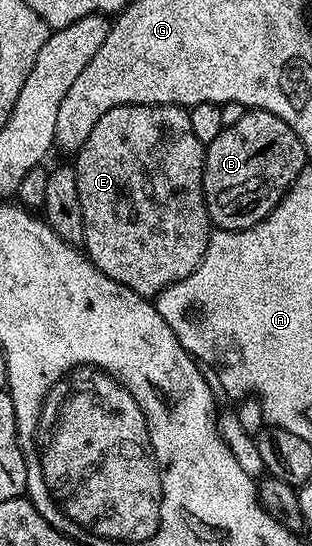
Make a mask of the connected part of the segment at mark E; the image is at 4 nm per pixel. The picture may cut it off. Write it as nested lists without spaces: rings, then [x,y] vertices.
[[[117,106],[100,120],[96,120],[96,128],[88,132],[88,140],[84,140],[82,149],[77,151],[74,171],[78,177],[80,188],[80,208],[84,212],[84,250],[91,262],[100,272],[104,272],[112,280],[132,288],[132,292],[141,294],[144,298],[153,299],[165,286],[171,286],[173,282],[184,280],[200,264],[204,252],[208,248],[208,240],[212,233],[212,223],[206,211],[206,201],[202,195],[202,173],[206,163],[206,146],[200,140],[196,140],[192,133],[190,115],[180,106]]]

